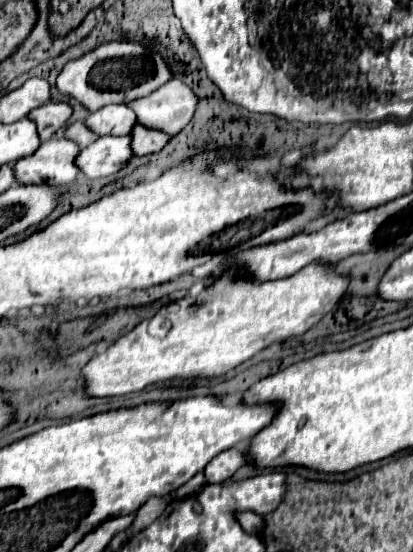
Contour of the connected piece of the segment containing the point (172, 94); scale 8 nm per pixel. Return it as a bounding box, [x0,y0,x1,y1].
[126,79,198,135]

